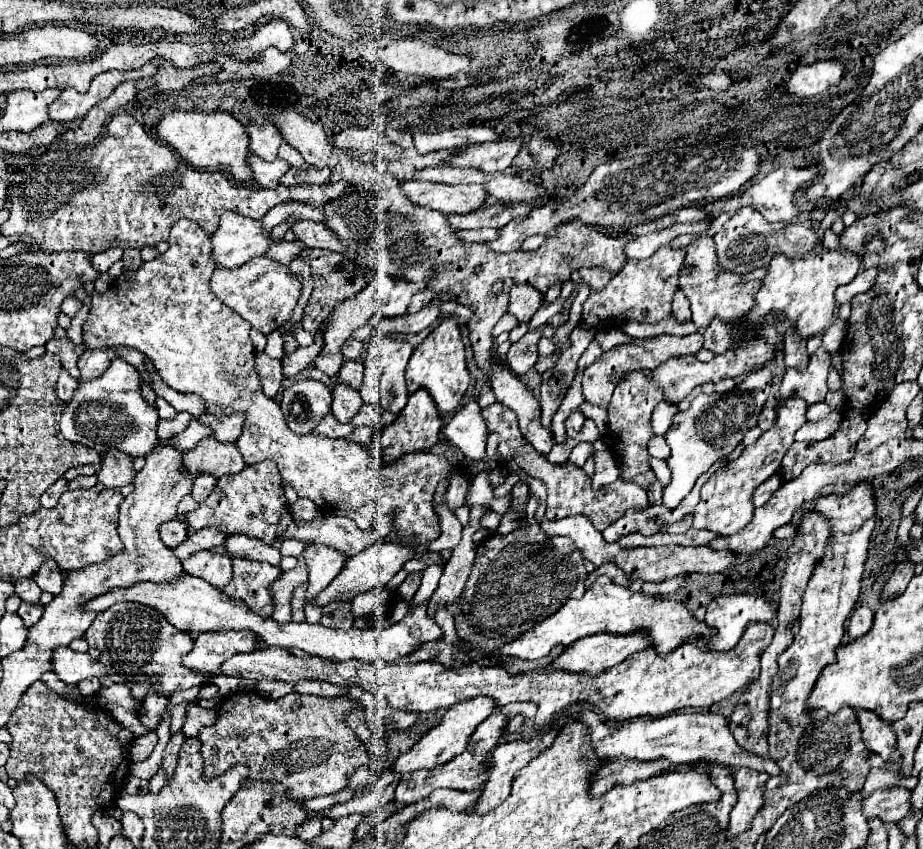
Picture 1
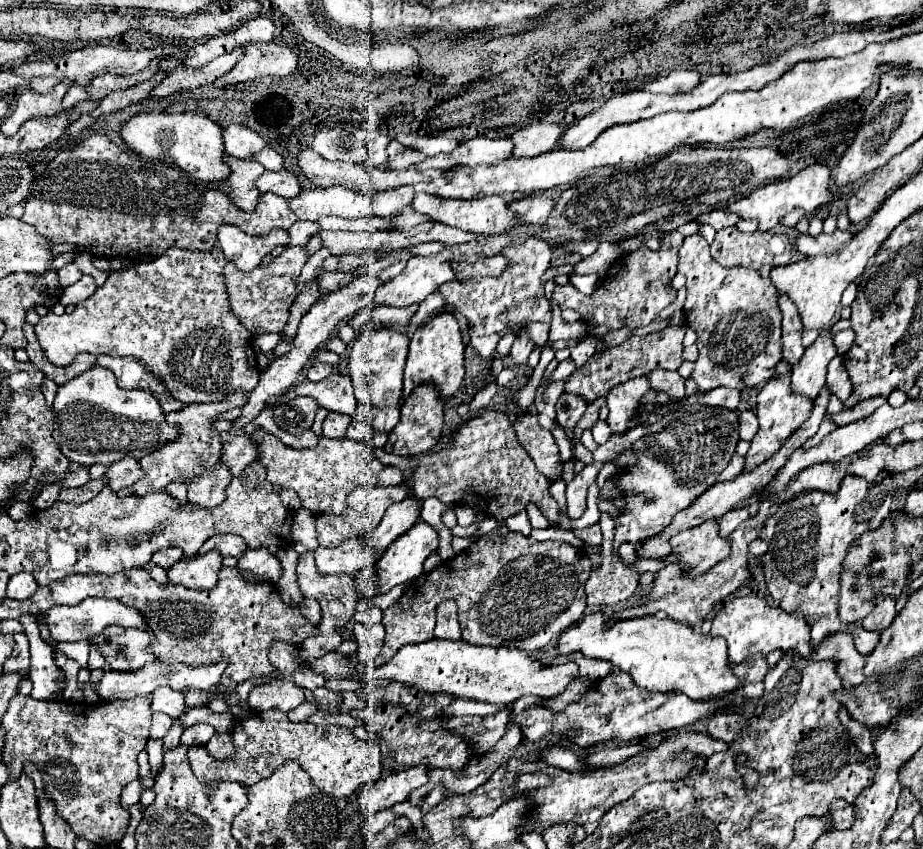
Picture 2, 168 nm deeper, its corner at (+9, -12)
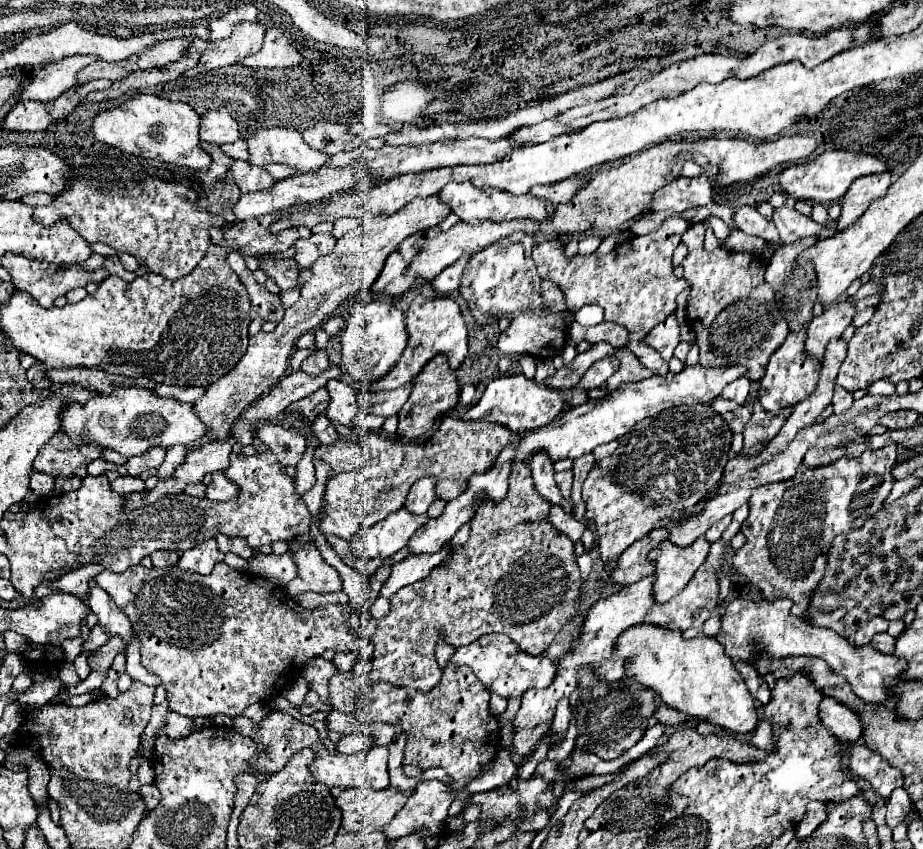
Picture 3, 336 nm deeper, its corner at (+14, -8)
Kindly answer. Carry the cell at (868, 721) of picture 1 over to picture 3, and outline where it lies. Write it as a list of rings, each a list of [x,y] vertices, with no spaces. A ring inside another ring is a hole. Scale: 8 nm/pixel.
[[[823,698],[819,706],[821,722],[843,742],[861,740],[861,722],[849,706],[841,706],[841,702],[833,702],[833,698]]]

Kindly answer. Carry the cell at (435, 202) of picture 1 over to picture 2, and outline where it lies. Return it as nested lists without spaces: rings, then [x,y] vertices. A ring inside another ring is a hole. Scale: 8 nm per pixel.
[[[418,194],[414,198],[412,208],[416,212],[432,216],[436,222],[456,226],[456,228],[462,228],[462,230],[474,232],[474,234],[500,234],[518,224],[518,214],[508,210],[508,200],[502,196],[458,200],[458,198],[440,198],[440,196],[430,196],[430,194]]]

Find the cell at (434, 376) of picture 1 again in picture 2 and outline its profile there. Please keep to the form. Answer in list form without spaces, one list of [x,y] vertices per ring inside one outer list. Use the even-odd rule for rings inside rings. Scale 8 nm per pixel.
[[[452,312],[434,314],[422,328],[418,328],[410,338],[410,352],[404,370],[402,398],[410,394],[412,388],[432,382],[440,390],[442,398],[450,398],[462,384],[464,378],[464,342],[458,320]]]

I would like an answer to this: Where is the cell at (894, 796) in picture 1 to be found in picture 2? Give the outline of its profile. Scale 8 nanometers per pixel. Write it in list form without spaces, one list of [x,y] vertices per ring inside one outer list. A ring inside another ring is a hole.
[[[836,798],[832,804],[830,804],[830,810],[828,810],[828,816],[832,818],[832,828],[834,830],[846,830],[854,824],[854,808],[852,804],[844,802],[842,798]]]

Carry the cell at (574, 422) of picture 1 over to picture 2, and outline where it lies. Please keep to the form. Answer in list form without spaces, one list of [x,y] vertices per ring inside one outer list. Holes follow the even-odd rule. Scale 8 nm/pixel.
[[[562,392],[556,404],[556,414],[558,414],[558,424],[562,428],[574,428],[578,424],[578,420],[582,418],[584,410],[586,410],[588,402],[582,396],[574,396],[568,392]]]

